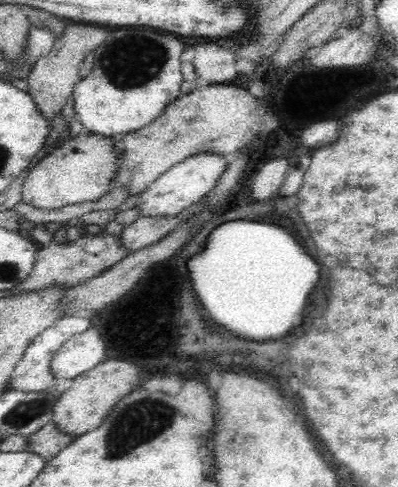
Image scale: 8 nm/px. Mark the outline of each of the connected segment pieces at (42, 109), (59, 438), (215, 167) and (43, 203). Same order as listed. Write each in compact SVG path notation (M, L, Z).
M93 24L66 25L66 32L55 39L52 50L42 58L39 58L30 70L27 76L28 91L27 94L33 99L36 105L36 111L47 120L52 129L52 122L58 115L63 114L64 106L73 93L73 88L80 82L79 71L83 58L106 40L110 29L105 26L94 26Z
M53 422L25 436L25 440L27 450L41 456L46 461L56 458L56 455L73 441L69 436L64 436L58 432Z
M196 154L170 167L170 170L161 174L160 178L139 194L138 201L135 203L139 218L170 218L170 216L182 214L184 210L197 204L217 183L218 177L227 164L228 162L217 154Z
M88 133L62 144L33 168L22 184L21 202L43 210L54 210L69 204L78 204L100 198L112 188L111 180L117 165L112 137Z

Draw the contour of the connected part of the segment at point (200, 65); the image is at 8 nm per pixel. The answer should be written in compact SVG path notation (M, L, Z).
M199 43L194 48L192 62L200 84L227 85L238 76L232 50L204 43Z

